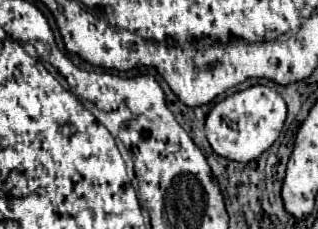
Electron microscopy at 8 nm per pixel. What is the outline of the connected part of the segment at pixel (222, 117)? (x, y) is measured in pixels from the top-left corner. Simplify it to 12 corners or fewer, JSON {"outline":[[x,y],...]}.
{"outline":[[253,85],[207,115],[213,151],[249,163],[279,137],[283,97]]}

